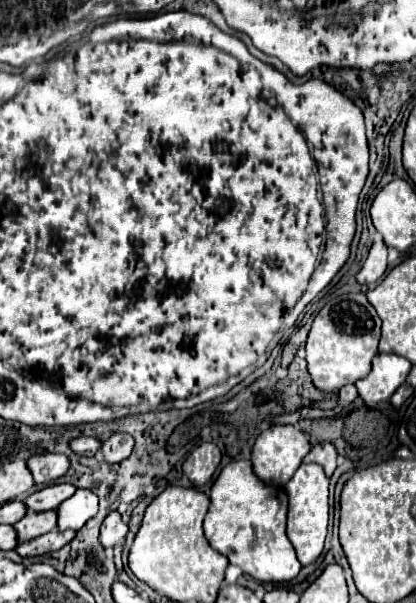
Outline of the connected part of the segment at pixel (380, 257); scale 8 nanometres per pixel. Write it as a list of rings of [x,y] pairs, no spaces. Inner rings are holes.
[[[376,237],[374,245],[370,247],[370,253],[368,253],[368,259],[366,259],[364,267],[356,275],[356,281],[362,283],[362,285],[376,283],[388,269],[388,261],[386,259],[388,259],[388,249],[386,249],[384,241],[380,237]]]

